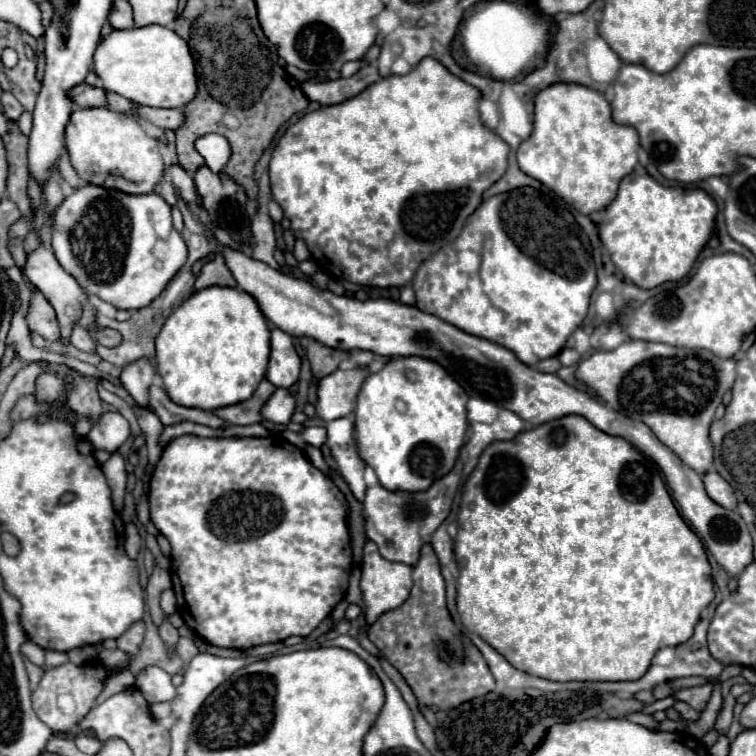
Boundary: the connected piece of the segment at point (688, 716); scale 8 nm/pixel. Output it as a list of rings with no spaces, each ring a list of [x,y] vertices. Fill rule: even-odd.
[[[675,702],[675,704],[673,704],[673,710],[677,710],[677,712],[681,714],[681,718],[687,720],[687,722],[699,718],[699,712],[695,712],[695,710],[693,710],[691,706],[687,706],[685,702]]]

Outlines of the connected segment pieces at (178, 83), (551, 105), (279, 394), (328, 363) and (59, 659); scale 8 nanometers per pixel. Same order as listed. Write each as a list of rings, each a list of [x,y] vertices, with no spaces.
[[[143,26],[129,30],[113,30],[103,42],[99,42],[95,50],[95,74],[103,80],[103,88],[121,94],[137,104],[153,106],[153,108],[183,108],[197,94],[197,76],[195,62],[189,52],[187,42],[177,36],[167,26]]]
[[[557,82],[537,94],[533,134],[521,142],[517,150],[517,162],[525,174],[553,188],[555,194],[559,194],[567,204],[575,206],[581,214],[591,214],[595,210],[603,210],[615,200],[621,178],[631,174],[639,164],[639,148],[641,144],[637,130],[633,126],[617,124],[613,120],[611,104],[601,92],[583,84]]]
[[[277,388],[275,394],[263,406],[261,414],[265,420],[271,420],[275,424],[287,424],[295,412],[295,404],[297,404],[295,400],[297,400],[297,394],[293,394],[287,388]]]
[[[309,340],[307,358],[311,362],[313,376],[315,378],[323,378],[323,376],[335,372],[341,366],[341,362],[345,362],[349,358],[349,352],[329,348],[325,344],[319,344],[317,340]]]
[[[47,650],[47,658],[45,658],[45,666],[43,668],[51,668],[51,666],[59,666],[63,662],[67,662],[67,654],[65,652],[55,652],[55,650]]]

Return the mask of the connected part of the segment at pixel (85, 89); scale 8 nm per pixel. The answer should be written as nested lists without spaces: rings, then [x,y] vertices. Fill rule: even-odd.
[[[81,84],[75,90],[71,90],[71,98],[79,106],[105,106],[105,90],[87,84]]]

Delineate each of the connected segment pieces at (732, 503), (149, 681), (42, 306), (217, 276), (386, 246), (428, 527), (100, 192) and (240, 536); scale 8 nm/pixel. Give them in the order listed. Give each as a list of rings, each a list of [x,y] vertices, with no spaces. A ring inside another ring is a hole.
[[[709,470],[707,474],[703,474],[703,484],[713,502],[717,502],[719,506],[729,508],[729,510],[737,508],[737,498],[735,498],[733,488],[727,484],[727,480],[723,476],[719,476],[717,470]]]
[[[153,668],[145,676],[141,684],[141,692],[147,698],[147,702],[173,702],[177,696],[177,688],[173,686],[171,676],[161,668]]]
[[[33,288],[29,310],[27,310],[29,330],[49,342],[57,342],[59,340],[59,326],[55,324],[53,314],[55,312],[53,312],[53,306],[49,304],[49,300],[37,288]]]
[[[219,250],[215,254],[215,258],[203,266],[203,270],[195,282],[195,290],[207,288],[207,286],[237,286],[231,270],[225,264],[223,250]]]
[[[423,58],[409,74],[405,76],[387,76],[363,90],[363,94],[357,94],[355,98],[341,102],[339,106],[325,106],[315,112],[305,114],[297,120],[297,124],[289,126],[289,130],[281,136],[271,164],[269,164],[269,176],[271,176],[271,190],[275,202],[283,208],[285,216],[291,220],[291,228],[295,236],[303,238],[315,264],[327,274],[335,278],[349,280],[361,286],[377,286],[377,288],[403,288],[409,284],[417,272],[417,268],[429,260],[433,254],[437,254],[443,246],[455,242],[465,228],[469,216],[477,210],[481,204],[481,194],[493,186],[505,172],[507,172],[507,156],[509,156],[509,144],[499,138],[491,128],[487,128],[479,118],[479,100],[481,92],[467,84],[465,80],[451,74],[439,60],[435,58]]]
[[[457,460],[453,470],[431,484],[429,490],[423,492],[391,492],[381,484],[367,488],[363,500],[363,518],[365,518],[365,534],[379,546],[383,558],[391,562],[403,562],[407,566],[415,566],[421,558],[421,548],[431,542],[433,532],[439,524],[449,516],[453,496],[461,482],[463,462]]]
[[[91,184],[75,190],[57,208],[53,218],[53,252],[59,264],[79,282],[81,288],[85,288],[87,294],[99,296],[101,300],[123,310],[139,310],[149,306],[187,262],[187,244],[173,226],[171,206],[159,194],[151,192],[131,196]]]
[[[185,434],[185,436],[179,436],[175,440],[171,440],[165,448],[163,448],[163,454],[161,454],[161,460],[157,462],[157,468],[151,476],[151,484],[149,484],[149,504],[151,504],[151,522],[155,524],[155,528],[169,540],[171,544],[171,578],[173,578],[173,592],[177,596],[177,610],[181,614],[181,618],[185,620],[185,624],[197,632],[205,642],[213,644],[213,646],[219,646],[219,648],[237,648],[237,650],[247,650],[251,646],[259,646],[259,644],[269,644],[269,642],[281,642],[289,636],[309,636],[327,616],[329,612],[335,608],[335,604],[339,600],[345,598],[345,592],[347,592],[347,584],[349,584],[349,574],[351,574],[351,546],[349,546],[349,530],[347,530],[347,502],[343,498],[343,494],[337,490],[337,486],[325,476],[321,474],[311,462],[307,462],[303,450],[299,450],[297,446],[289,444],[285,438],[201,438],[201,436],[191,436],[191,434]]]

